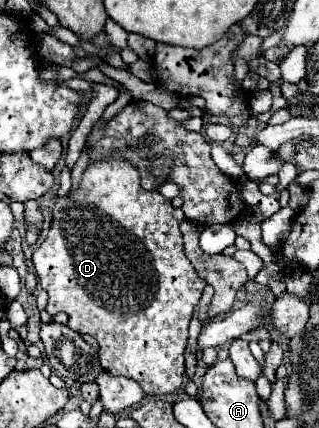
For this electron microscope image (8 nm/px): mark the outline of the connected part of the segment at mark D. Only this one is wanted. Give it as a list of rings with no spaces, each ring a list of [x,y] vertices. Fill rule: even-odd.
[[[163,150],[151,164],[149,164],[149,172],[155,176],[155,186],[151,190],[143,190],[141,186],[141,176],[139,176],[139,170],[129,162],[125,160],[121,154],[113,152],[109,158],[105,160],[97,160],[97,162],[89,162],[89,166],[85,168],[83,176],[81,176],[81,182],[79,182],[79,188],[77,190],[69,190],[67,196],[59,198],[59,196],[45,196],[43,204],[51,208],[51,228],[47,232],[47,238],[41,242],[41,246],[33,252],[33,264],[35,264],[35,270],[37,270],[37,278],[39,278],[39,284],[43,290],[47,290],[49,294],[49,304],[47,304],[47,312],[49,314],[57,314],[57,312],[67,312],[69,314],[69,326],[75,330],[75,332],[85,332],[89,336],[93,336],[97,340],[97,344],[101,346],[101,366],[105,370],[109,370],[111,374],[115,376],[125,376],[125,378],[131,378],[135,380],[143,390],[145,394],[149,396],[159,396],[159,394],[171,394],[175,392],[181,382],[183,382],[183,372],[185,372],[185,360],[183,360],[183,350],[185,350],[185,344],[187,344],[187,326],[189,326],[189,320],[191,320],[191,312],[193,312],[193,306],[199,302],[201,298],[201,292],[203,292],[203,286],[205,286],[205,280],[201,280],[193,268],[193,264],[189,262],[189,258],[185,256],[183,252],[183,238],[181,238],[181,232],[179,232],[179,224],[185,220],[185,214],[181,208],[173,208],[171,206],[171,200],[167,200],[165,196],[159,194],[159,186],[163,182],[167,182],[169,178],[169,170],[173,168],[173,162],[175,162],[175,154],[171,150]]]

